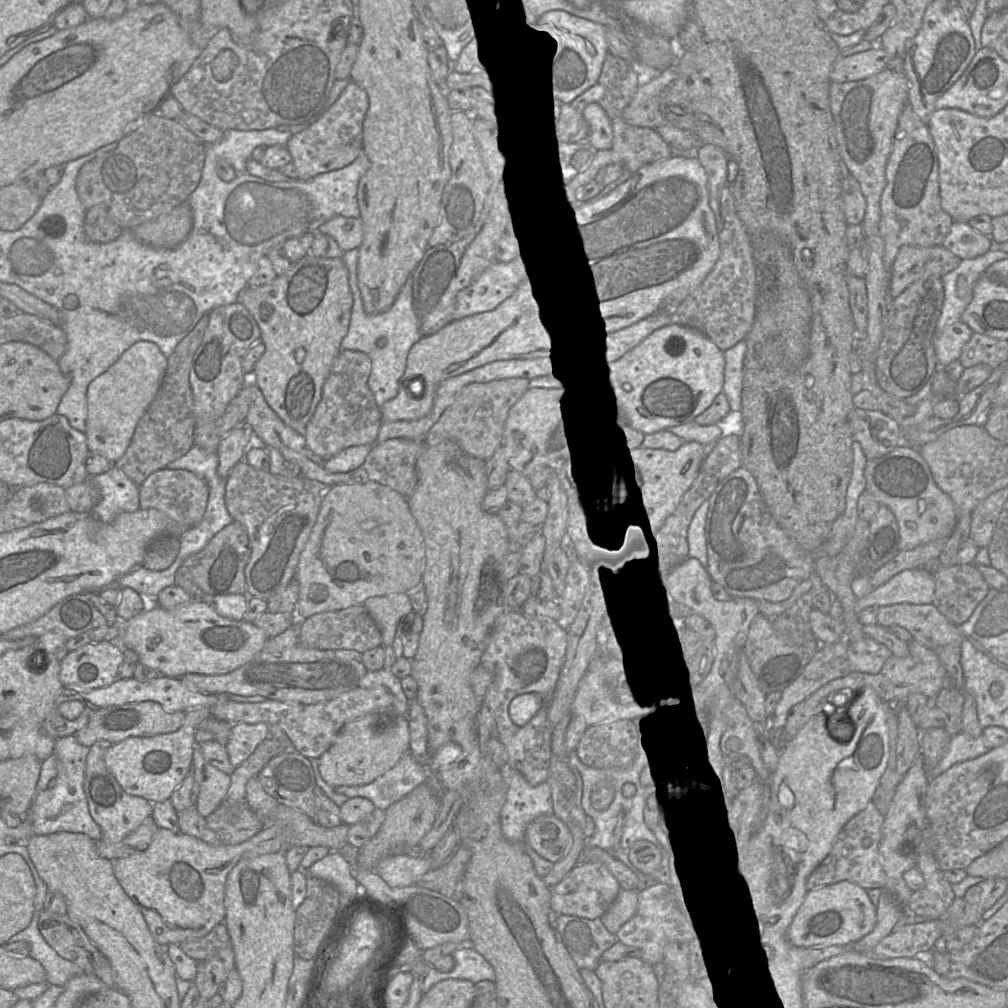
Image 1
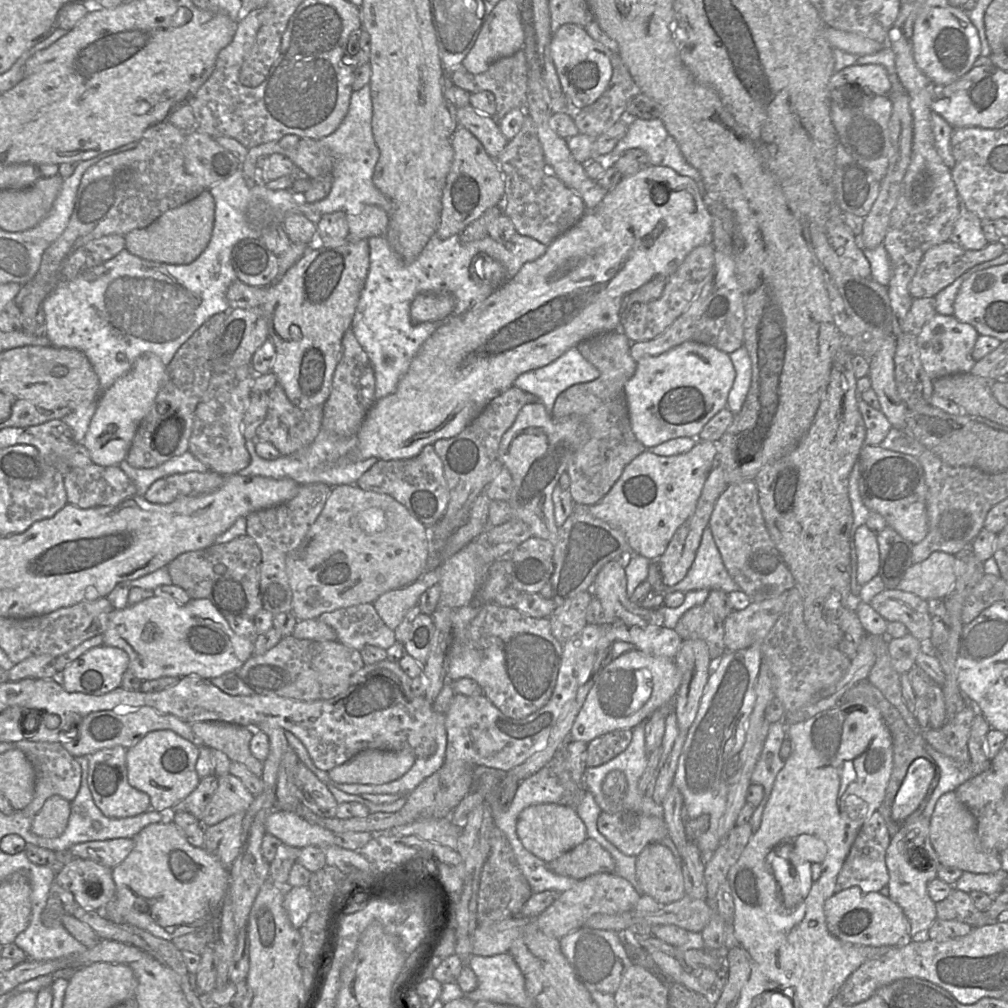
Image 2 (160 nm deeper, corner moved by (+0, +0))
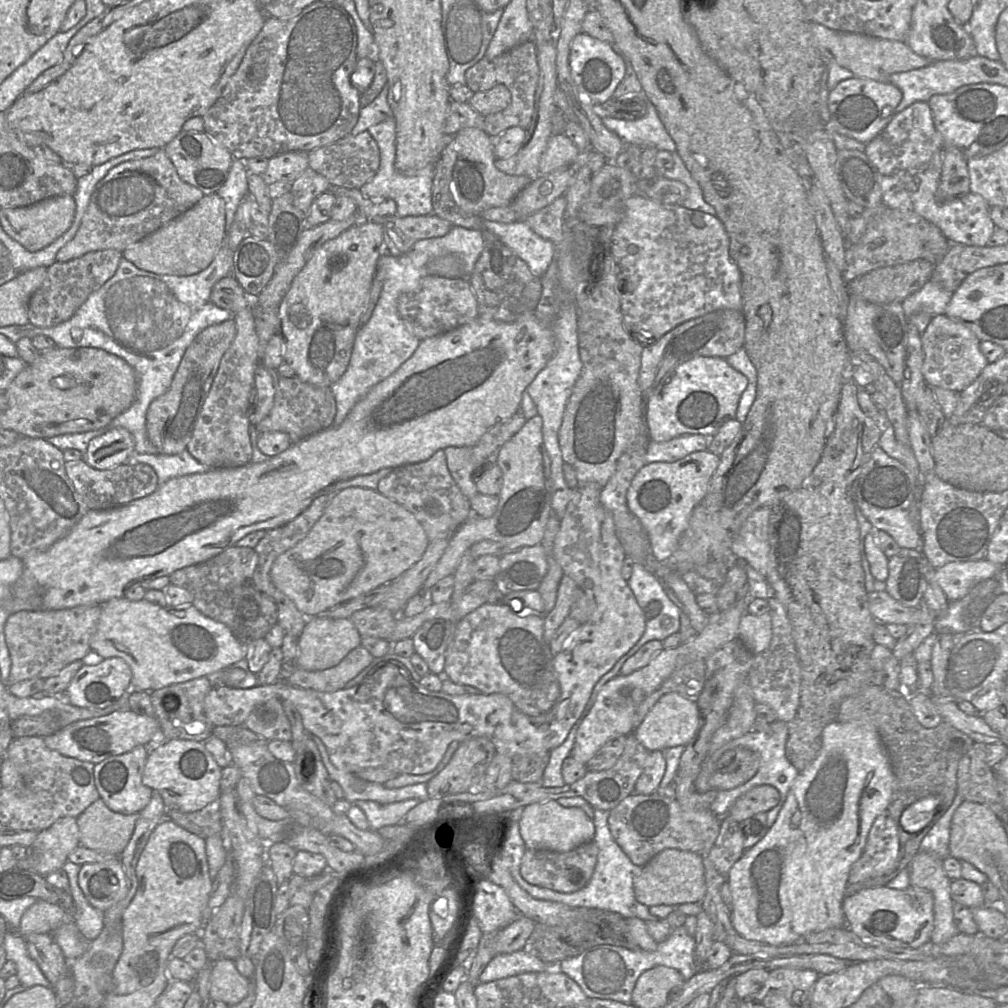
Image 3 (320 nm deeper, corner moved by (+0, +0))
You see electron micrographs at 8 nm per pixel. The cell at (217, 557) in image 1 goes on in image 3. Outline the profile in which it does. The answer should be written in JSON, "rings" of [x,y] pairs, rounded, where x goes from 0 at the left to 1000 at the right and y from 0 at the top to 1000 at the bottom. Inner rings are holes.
{"rings":[[[229,542],[207,556],[171,567],[170,580],[186,585],[190,591],[190,600],[202,611],[225,621],[240,639],[260,634],[276,617],[275,601],[251,578],[251,569],[256,560],[256,551],[251,544]]]}

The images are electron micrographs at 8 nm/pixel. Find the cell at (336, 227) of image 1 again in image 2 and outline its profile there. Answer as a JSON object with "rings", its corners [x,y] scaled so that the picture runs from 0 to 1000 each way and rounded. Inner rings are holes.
{"rings":[[[364,203],[356,212],[344,213],[346,236],[351,238],[383,234],[386,212],[373,203]]]}

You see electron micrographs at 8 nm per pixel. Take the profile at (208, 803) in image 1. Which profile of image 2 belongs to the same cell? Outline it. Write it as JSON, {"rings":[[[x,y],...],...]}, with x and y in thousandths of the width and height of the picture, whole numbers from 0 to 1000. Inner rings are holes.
{"rings":[[[228,767],[217,770],[215,783],[201,805],[200,817],[211,819],[232,808],[243,807],[251,793],[237,772]]]}

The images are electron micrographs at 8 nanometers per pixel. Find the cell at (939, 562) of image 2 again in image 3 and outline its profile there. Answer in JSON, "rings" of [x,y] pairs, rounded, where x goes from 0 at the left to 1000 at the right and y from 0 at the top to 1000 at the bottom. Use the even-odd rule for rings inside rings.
{"rings":[[[979,555],[941,558],[928,564],[928,572],[940,597],[955,593],[970,577],[988,572],[996,561]]]}

